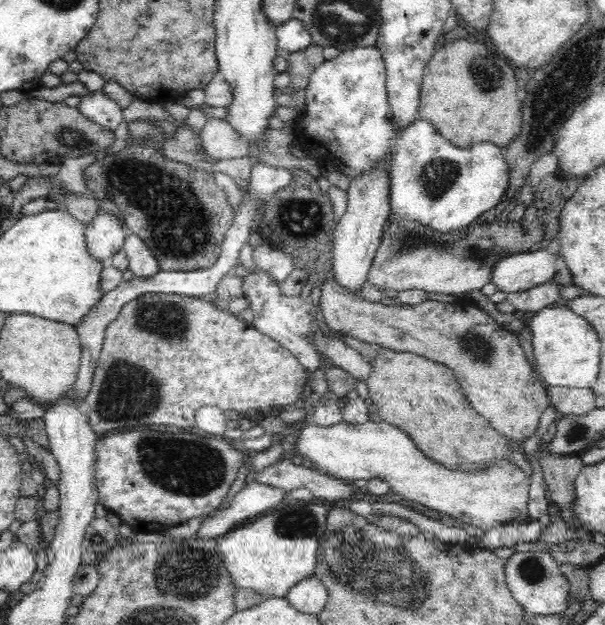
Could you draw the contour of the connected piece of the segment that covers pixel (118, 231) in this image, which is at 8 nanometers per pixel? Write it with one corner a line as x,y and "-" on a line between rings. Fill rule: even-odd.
98,208
92,222
85,225
88,252
104,266
108,266
114,252
122,249
125,234
126,229
120,224
120,217

